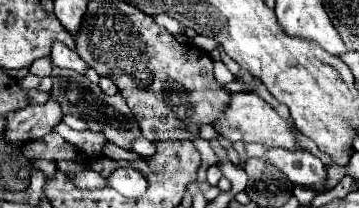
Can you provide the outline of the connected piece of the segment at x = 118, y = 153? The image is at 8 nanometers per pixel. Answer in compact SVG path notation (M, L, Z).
M107 144L107 146L103 148L103 154L105 154L107 158L111 158L111 160L133 160L133 158L139 158L139 156L131 154L129 150L119 148L119 146L115 146L115 144Z

